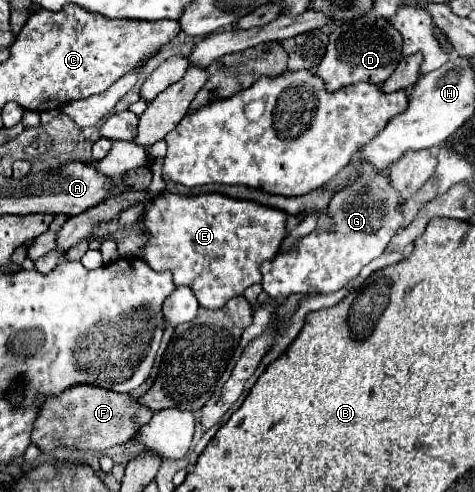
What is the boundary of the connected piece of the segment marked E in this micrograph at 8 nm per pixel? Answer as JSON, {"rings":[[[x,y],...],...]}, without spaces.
{"rings":[[[164,193],[146,207],[144,225],[148,231],[148,243],[144,249],[144,261],[154,271],[172,271],[176,285],[188,285],[200,307],[220,309],[226,301],[240,297],[250,285],[260,283],[260,263],[272,259],[280,251],[280,243],[286,237],[286,217],[282,209],[266,207],[254,201],[240,201],[220,193],[202,193],[196,197]]]}

